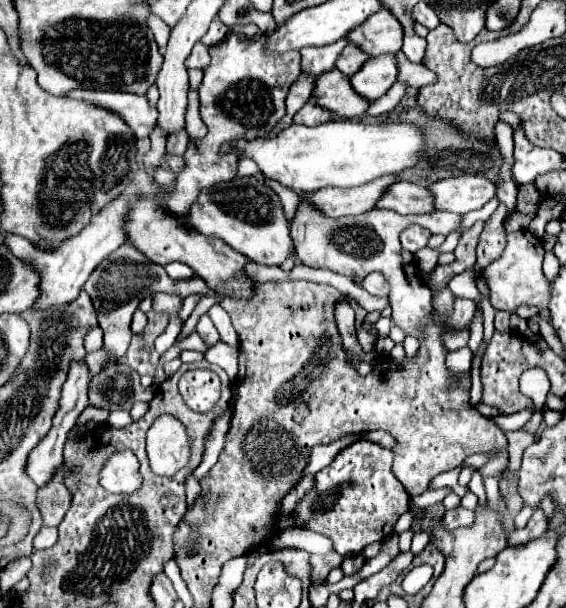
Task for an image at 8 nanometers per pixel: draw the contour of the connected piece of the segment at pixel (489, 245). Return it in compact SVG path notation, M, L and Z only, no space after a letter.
M501 202L481 232L481 240L477 246L477 262L475 262L477 274L481 274L481 268L487 266L493 258L497 258L499 252L503 252L503 244L505 244L503 220L505 218L507 218L507 206Z

